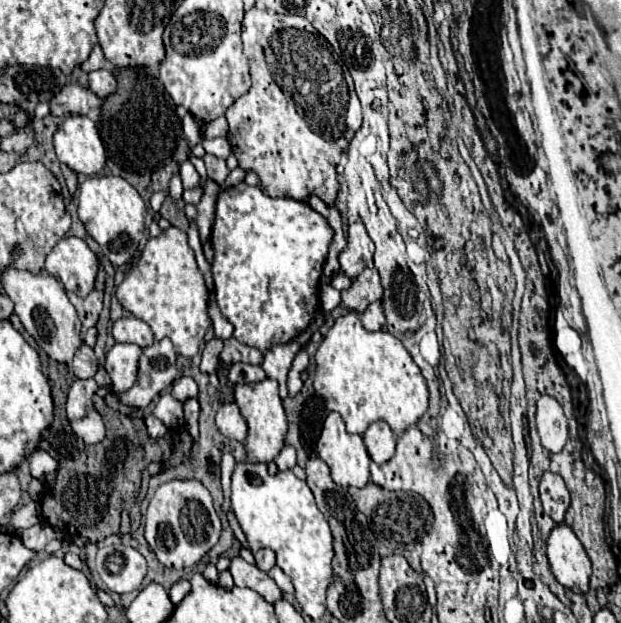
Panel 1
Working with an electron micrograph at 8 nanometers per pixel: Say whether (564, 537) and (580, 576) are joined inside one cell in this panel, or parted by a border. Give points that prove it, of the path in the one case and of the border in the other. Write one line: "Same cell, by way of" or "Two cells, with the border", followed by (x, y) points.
Same cell, by way of (572, 557)

